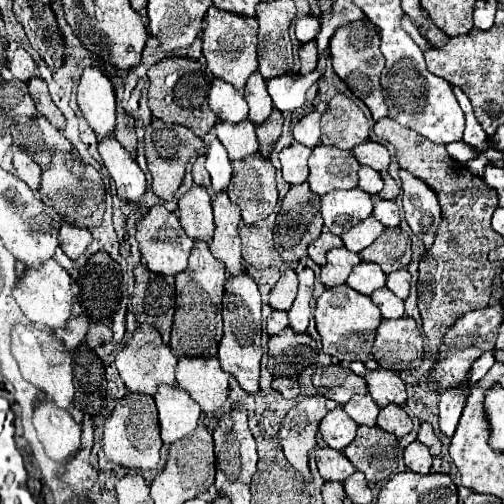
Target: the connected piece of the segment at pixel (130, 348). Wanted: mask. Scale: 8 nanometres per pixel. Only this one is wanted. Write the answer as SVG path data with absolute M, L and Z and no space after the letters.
M139 324L131 336L129 342L123 344L119 354L115 356L115 366L125 382L125 386L131 392L141 392L153 396L157 392L159 382L165 384L177 384L175 382L175 366L177 366L177 356L169 348L169 344L163 344L161 334L153 326Z

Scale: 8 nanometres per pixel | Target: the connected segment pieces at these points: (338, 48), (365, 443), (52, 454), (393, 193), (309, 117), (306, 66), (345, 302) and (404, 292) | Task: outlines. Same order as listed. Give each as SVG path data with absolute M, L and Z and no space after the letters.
M361 20L345 24L345 26L337 28L337 32L331 36L329 52L331 52L335 74L371 110L373 120L385 118L389 110L387 110L387 104L383 100L383 90L381 90L381 84L379 84L379 76L381 76L381 70L385 66L385 58L379 50L379 32L377 32L377 28L373 24L361 22Z
M359 426L355 440L343 450L343 454L365 474L369 484L377 484L405 470L399 440L379 426Z
M47 398L37 402L33 424L49 458L63 464L79 452L81 428L71 414L63 408L57 408L53 400Z
M381 172L381 178L383 178L385 186L383 186L383 190L379 192L379 198L383 198L383 200L395 200L395 198L397 198L397 194L401 192L401 190L399 190L399 186L395 184L395 180L393 180L387 172Z
M317 110L305 114L295 126L293 126L293 138L309 148L315 148L319 144L319 118L321 114Z
M313 40L307 44L301 44L299 60L301 60L301 68L299 68L301 74L309 74L317 66L317 46Z
M347 284L325 288L325 292L315 302L315 328L321 336L323 352L337 358L343 366L347 366L353 360L365 362L367 358L371 358L371 346L375 342L379 322L381 312L373 304L371 296L363 296Z
M395 270L387 276L387 288L401 300L407 300L409 296L409 282L411 282L411 276L407 270Z

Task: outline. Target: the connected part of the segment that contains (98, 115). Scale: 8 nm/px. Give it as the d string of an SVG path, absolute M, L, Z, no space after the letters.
M83 68L77 90L77 104L89 126L95 130L97 138L113 136L115 94L111 80L105 76L101 68Z

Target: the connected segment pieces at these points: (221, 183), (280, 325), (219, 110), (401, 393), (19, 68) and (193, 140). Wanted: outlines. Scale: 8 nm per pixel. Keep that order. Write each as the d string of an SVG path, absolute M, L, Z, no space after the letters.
M211 138L207 144L207 154L205 154L205 166L207 172L211 174L213 180L213 190L221 192L227 190L229 180L231 180L231 160L227 158L225 148L217 138Z
M273 310L267 320L265 320L265 330L269 336L275 336L279 334L281 330L285 330L289 326L287 322L287 312L281 312L281 310Z
M215 78L211 84L209 106L217 118L225 122L241 122L247 118L247 102L243 94L221 78Z
M375 368L365 374L365 380L367 380L369 394L373 396L373 400L377 402L379 408L383 408L387 404L399 404L399 406L405 404L407 392L405 392L405 384L397 372L385 370L385 368Z
M23 48L15 50L15 54L13 54L13 58L9 60L7 66L13 72L13 76L23 80L23 82L27 82L31 76L35 76L35 68L33 68L35 62L33 62L31 54L27 50L23 50Z
M157 118L151 120L151 124L145 128L145 156L147 156L147 168L153 176L153 192L161 198L161 200L173 200L173 194L177 192L183 176L185 176L185 166L191 158L191 154L195 154L195 150L203 148L203 140L197 138L189 128L179 126L179 124L165 124Z

